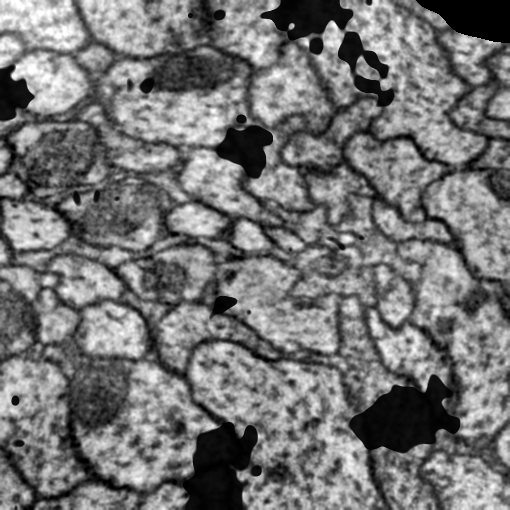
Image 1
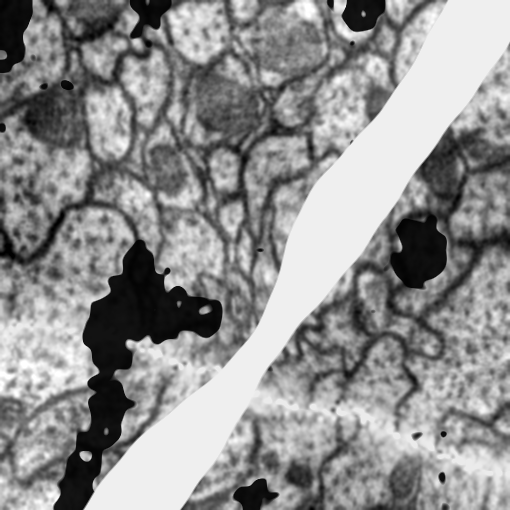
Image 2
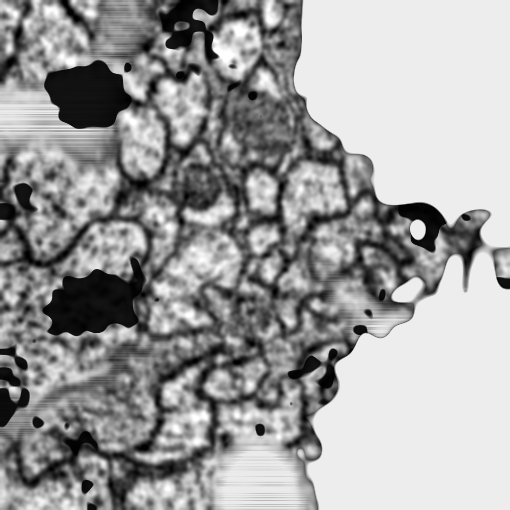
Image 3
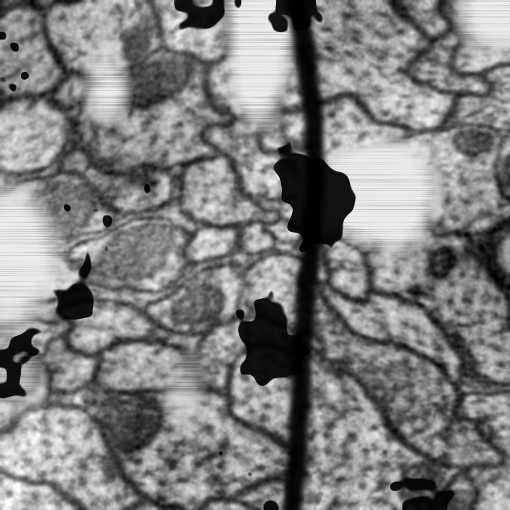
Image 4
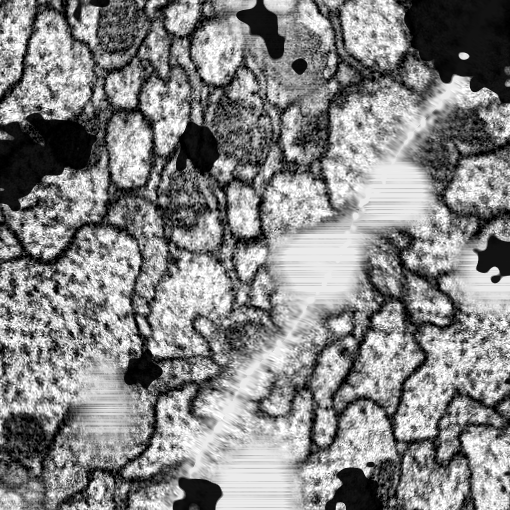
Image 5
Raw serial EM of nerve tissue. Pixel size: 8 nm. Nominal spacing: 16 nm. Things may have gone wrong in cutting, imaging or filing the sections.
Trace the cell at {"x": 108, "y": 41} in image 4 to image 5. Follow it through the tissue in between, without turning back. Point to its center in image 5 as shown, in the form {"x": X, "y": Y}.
{"x": 489, "y": 107}

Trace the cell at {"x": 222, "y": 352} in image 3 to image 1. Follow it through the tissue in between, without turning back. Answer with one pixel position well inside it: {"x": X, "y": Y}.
{"x": 334, "y": 270}

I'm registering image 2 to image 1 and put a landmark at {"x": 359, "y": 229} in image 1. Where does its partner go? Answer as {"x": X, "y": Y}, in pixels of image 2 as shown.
{"x": 306, "y": 360}

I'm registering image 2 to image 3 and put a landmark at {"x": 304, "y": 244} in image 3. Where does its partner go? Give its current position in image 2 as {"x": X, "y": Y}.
{"x": 266, "y": 218}

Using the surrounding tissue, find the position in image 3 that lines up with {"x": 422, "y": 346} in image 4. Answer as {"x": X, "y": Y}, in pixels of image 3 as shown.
{"x": 165, "y": 437}

